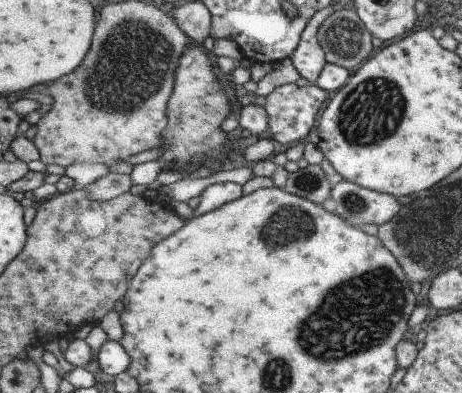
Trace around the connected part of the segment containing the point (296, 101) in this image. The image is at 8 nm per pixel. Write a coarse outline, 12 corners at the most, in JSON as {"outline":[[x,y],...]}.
{"outline":[[286,84],[266,100],[268,136],[306,138],[328,100],[320,84]]}

